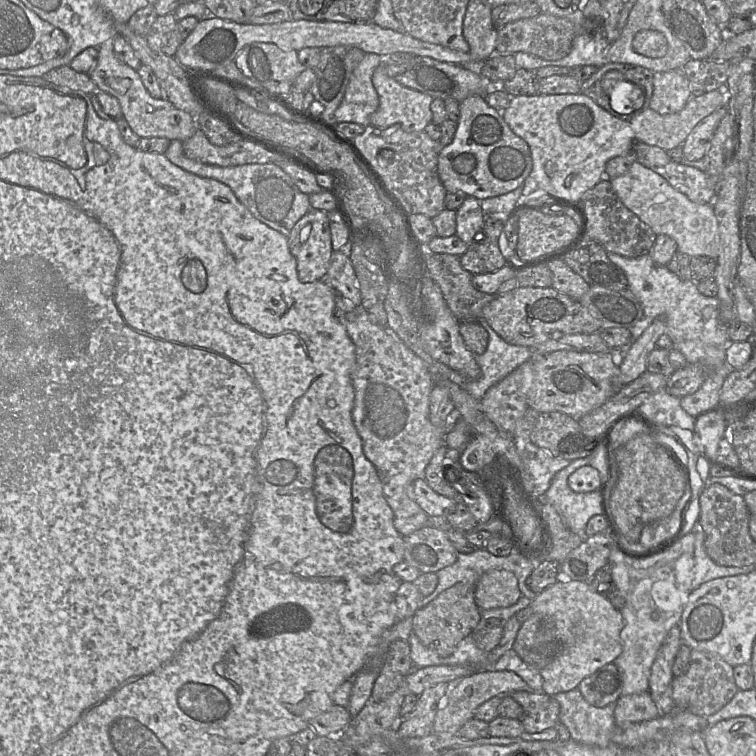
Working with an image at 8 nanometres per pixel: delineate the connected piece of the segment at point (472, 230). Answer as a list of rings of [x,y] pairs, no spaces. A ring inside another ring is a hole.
[[[467,197],[456,210],[456,232],[466,244],[471,244],[484,228],[485,214],[481,208],[481,200]]]

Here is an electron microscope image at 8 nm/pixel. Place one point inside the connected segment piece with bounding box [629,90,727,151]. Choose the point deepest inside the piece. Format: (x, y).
(668, 131)

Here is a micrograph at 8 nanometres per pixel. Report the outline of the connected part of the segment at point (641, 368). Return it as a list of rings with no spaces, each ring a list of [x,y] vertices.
[[[663,317],[654,319],[642,335],[623,351],[619,364],[623,383],[628,384],[647,371],[647,359],[656,347],[668,347],[670,341],[665,337],[666,324]]]

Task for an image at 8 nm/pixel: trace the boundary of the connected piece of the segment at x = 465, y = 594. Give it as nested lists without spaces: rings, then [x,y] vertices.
[[[458,582],[441,592],[412,616],[412,630],[425,647],[441,657],[450,656],[459,643],[471,634],[481,619],[481,610],[475,601],[475,584]]]

